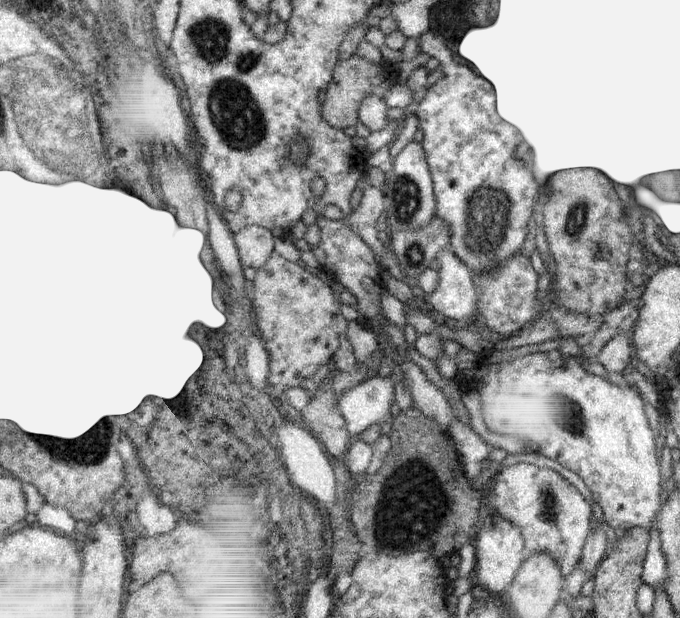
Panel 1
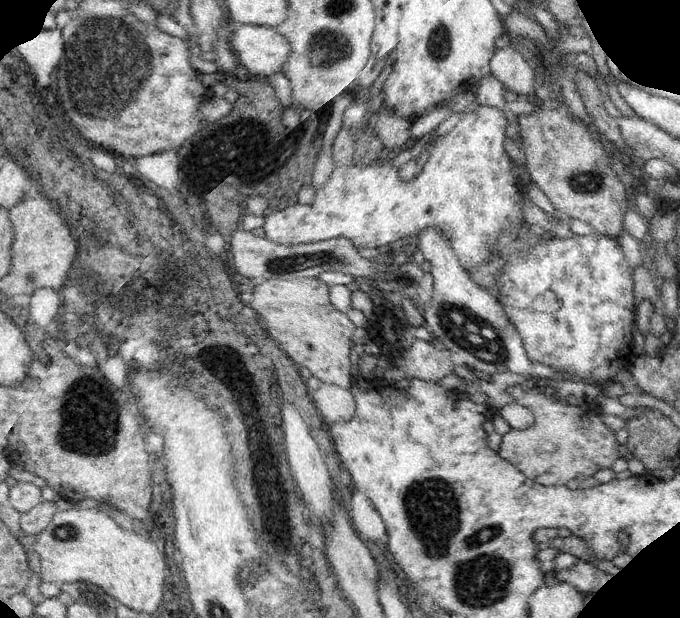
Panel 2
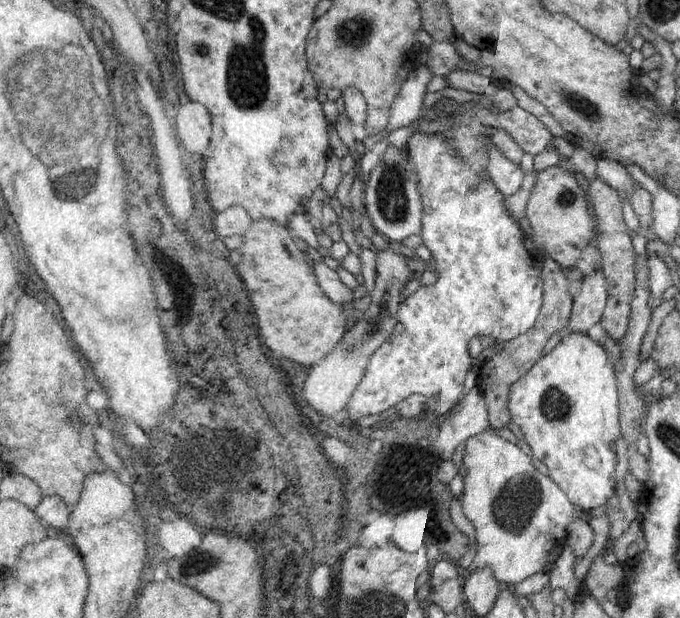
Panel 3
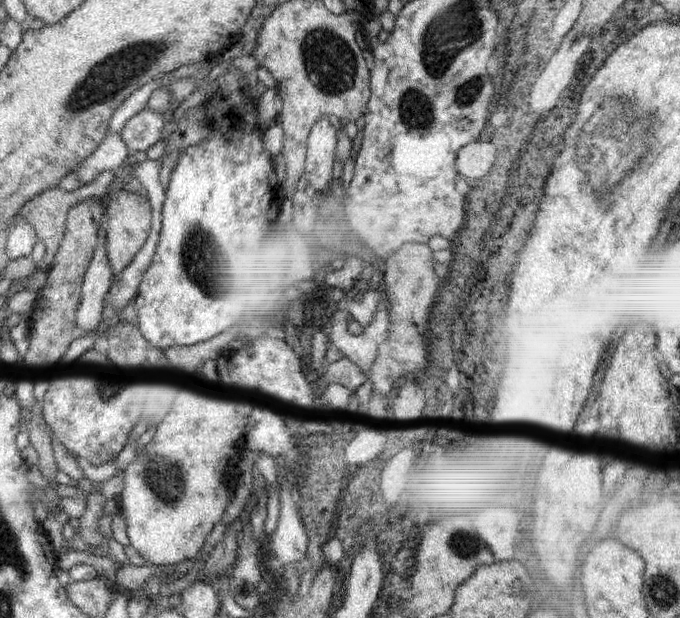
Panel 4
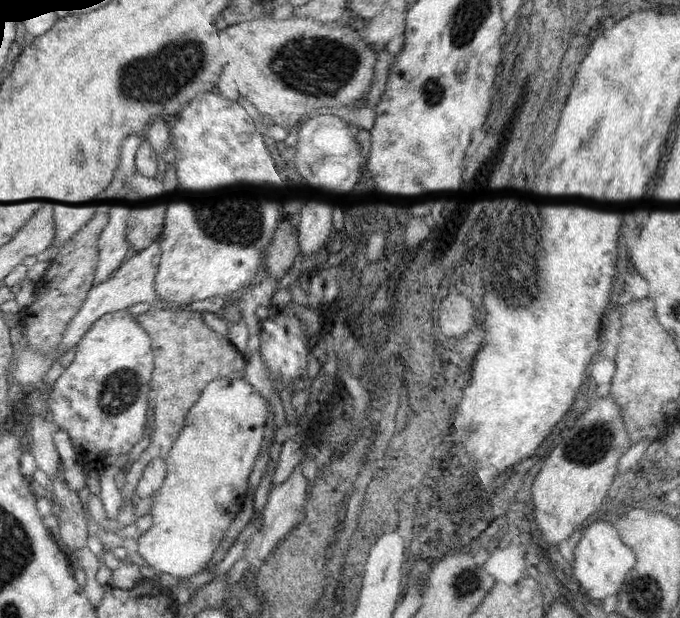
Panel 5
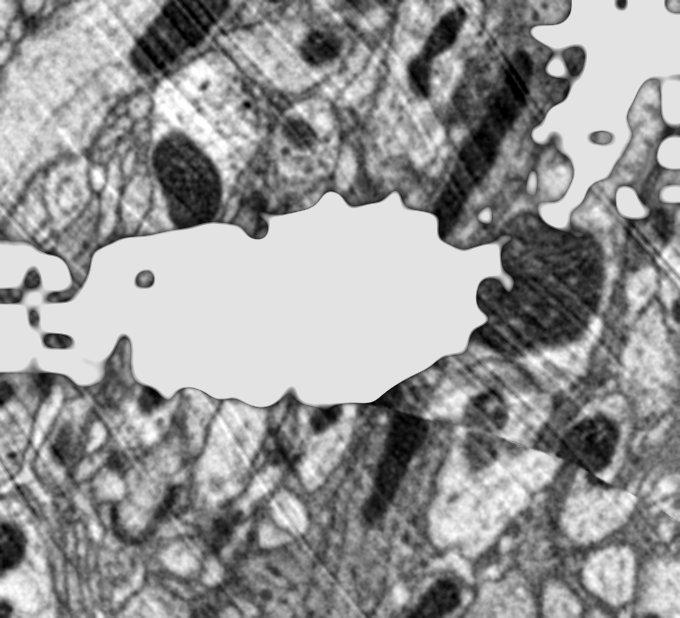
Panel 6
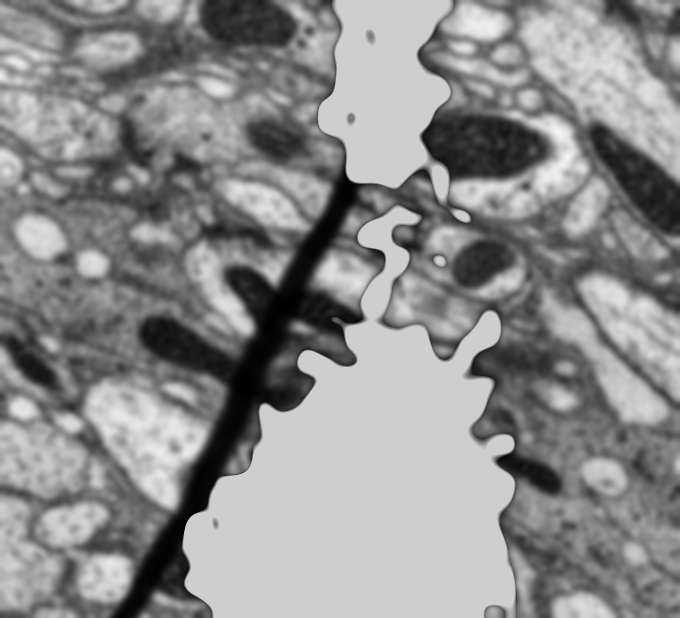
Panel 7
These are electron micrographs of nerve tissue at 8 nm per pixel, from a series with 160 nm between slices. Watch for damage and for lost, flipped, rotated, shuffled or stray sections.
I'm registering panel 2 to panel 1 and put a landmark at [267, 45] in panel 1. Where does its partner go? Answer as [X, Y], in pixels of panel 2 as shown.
[513, 533]

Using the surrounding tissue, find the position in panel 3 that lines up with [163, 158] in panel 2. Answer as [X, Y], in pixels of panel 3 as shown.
[363, 529]

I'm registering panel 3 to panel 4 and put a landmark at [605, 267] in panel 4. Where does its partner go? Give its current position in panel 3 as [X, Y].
[62, 242]

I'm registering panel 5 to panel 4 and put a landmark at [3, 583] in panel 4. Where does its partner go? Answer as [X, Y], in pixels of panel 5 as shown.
[21, 592]

